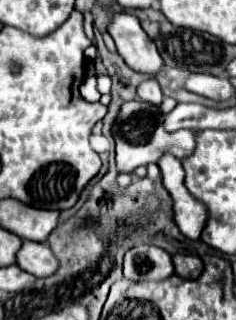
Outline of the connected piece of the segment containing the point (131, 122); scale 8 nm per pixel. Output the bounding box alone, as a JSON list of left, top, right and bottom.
[112,99,194,173]

